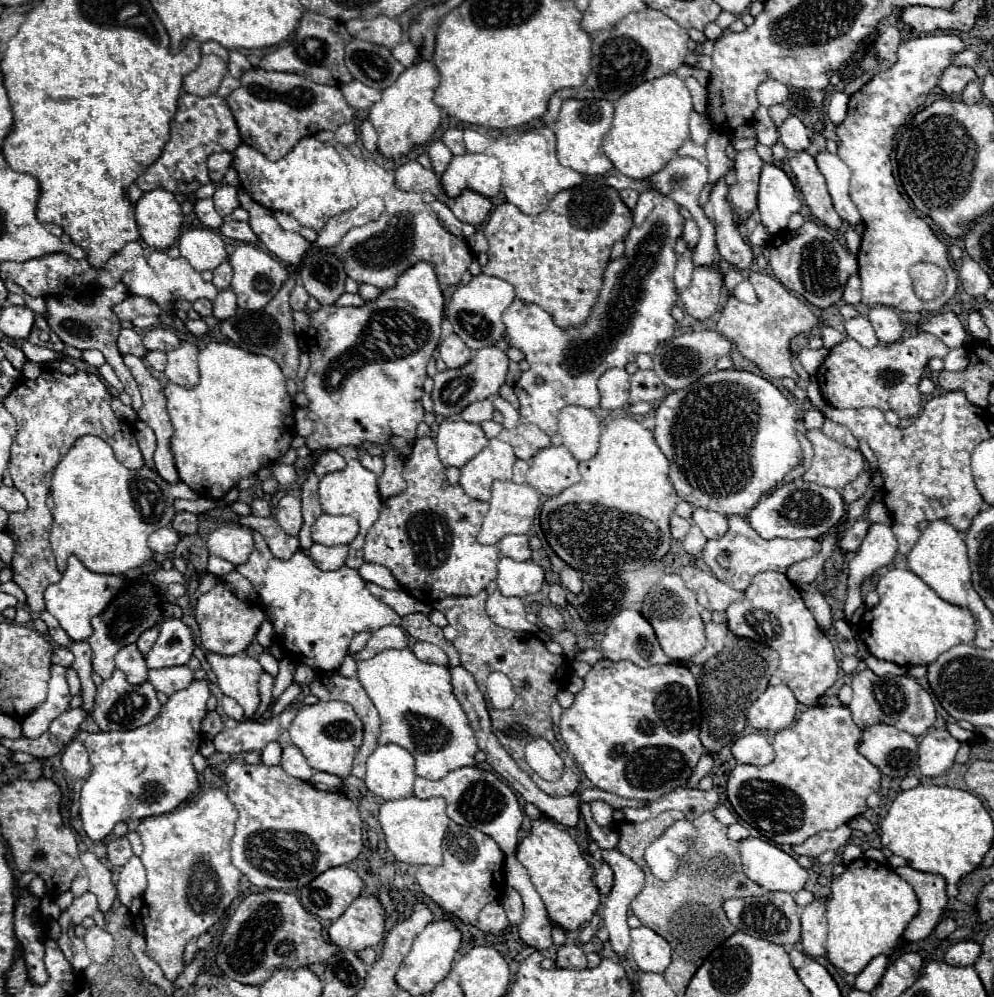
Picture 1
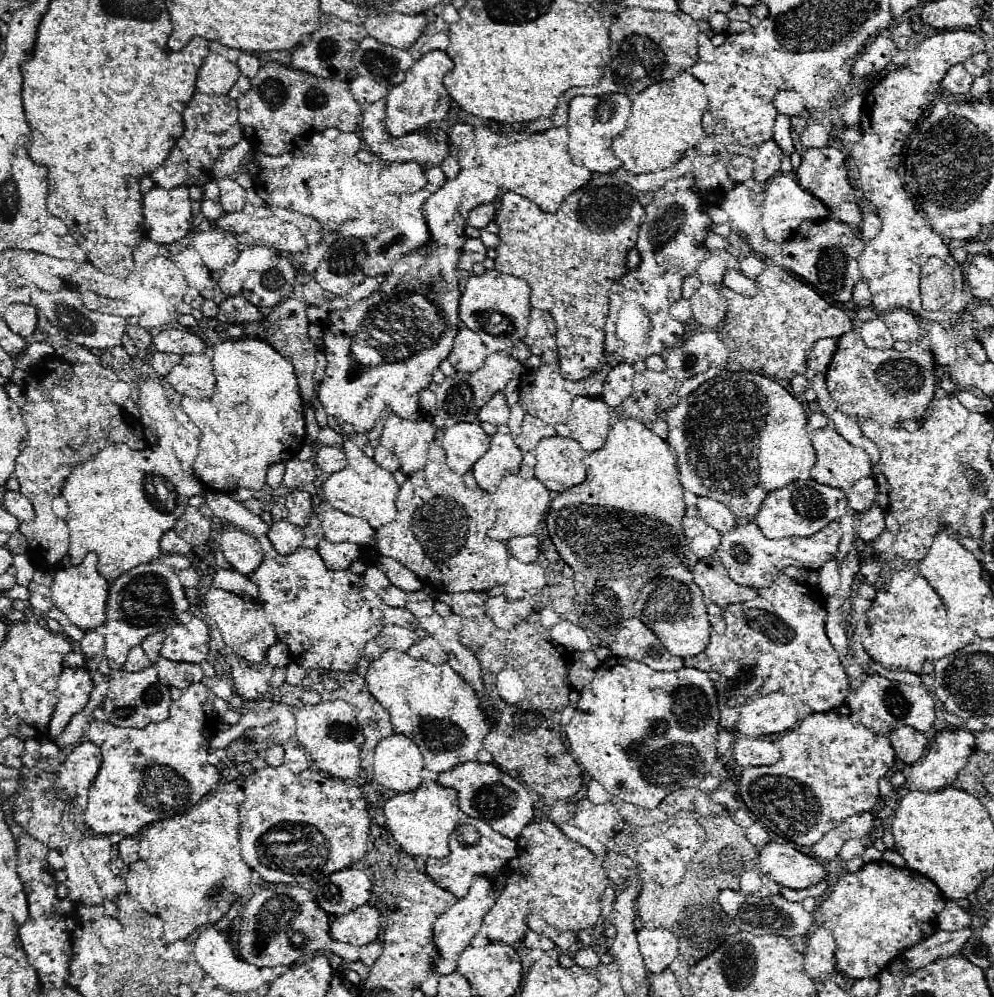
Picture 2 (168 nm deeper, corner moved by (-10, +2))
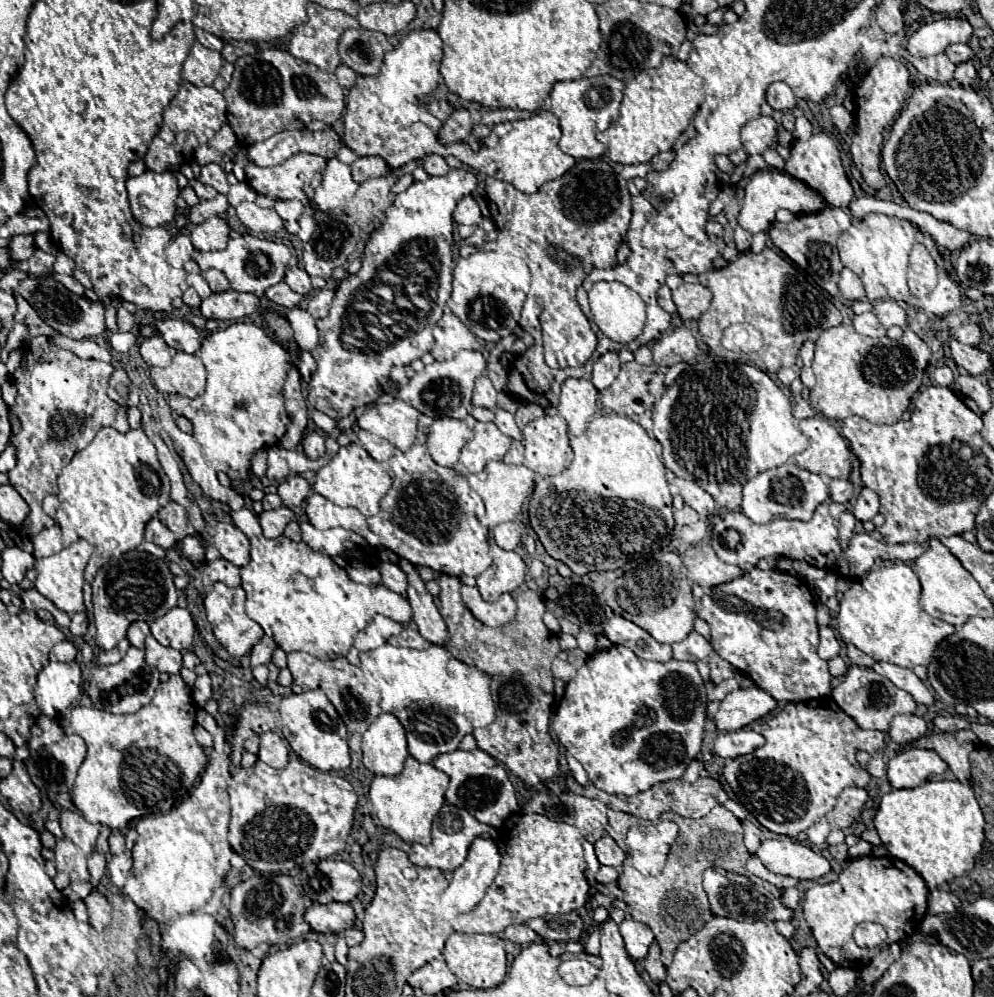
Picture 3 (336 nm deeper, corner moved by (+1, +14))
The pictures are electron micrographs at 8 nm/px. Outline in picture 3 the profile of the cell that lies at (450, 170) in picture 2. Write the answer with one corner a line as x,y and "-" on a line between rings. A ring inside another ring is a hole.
426,155
422,167
424,167
424,171
426,171
428,175
434,175
434,177
446,175
446,173
450,171
450,167
448,167
446,161
444,161
444,157
440,157
440,155

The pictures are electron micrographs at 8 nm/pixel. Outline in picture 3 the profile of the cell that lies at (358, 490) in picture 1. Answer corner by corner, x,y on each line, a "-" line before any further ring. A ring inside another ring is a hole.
350,443
346,447
340,447
340,451
332,457
332,461
316,473
314,491
340,507
356,507
360,513
370,517
378,513
380,499
386,495
390,485
392,477
388,469
382,463
374,461
358,443

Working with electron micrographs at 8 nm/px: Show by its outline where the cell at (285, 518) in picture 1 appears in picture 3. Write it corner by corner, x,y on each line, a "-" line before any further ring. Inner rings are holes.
288,475
280,485
278,485
278,495
282,497
284,505
294,509
304,503
304,499
310,493
310,483
302,475

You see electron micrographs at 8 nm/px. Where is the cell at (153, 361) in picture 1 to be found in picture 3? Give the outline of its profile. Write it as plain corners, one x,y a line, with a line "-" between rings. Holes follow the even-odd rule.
162,337
144,339
140,343
140,353
148,365
156,365
156,367
168,367
172,357
176,355
176,351
172,347
168,347

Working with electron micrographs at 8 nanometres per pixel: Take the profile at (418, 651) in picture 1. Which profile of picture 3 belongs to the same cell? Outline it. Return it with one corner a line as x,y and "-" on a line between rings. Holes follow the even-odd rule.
406,625
400,635
390,639
390,643
396,645
396,647
412,647
412,649
426,649
426,647
430,647
430,643
412,625

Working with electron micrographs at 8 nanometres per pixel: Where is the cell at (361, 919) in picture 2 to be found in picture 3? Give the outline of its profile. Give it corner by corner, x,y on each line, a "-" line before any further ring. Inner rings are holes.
312,903
304,911
304,921
316,931
316,933
342,933
350,927
354,927
356,915
348,903

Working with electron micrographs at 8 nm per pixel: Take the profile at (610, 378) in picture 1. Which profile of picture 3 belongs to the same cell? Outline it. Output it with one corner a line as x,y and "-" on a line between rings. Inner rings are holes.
604,353
594,361
594,371
592,371
592,383
598,391
606,389
612,385
612,381
618,377
620,371
620,359
616,353

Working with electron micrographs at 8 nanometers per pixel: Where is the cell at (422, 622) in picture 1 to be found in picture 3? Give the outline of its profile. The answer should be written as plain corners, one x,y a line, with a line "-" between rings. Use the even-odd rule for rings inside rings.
380,563
378,565
378,571
380,571
380,577
382,577
382,583
390,589
390,591
394,591
394,593
398,593
398,595
402,595
402,597
406,597
406,573
402,573
394,563

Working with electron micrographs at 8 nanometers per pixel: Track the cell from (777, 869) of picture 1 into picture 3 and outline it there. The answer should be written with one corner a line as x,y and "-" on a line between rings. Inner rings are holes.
788,837
762,841
756,857
764,863
768,871
794,879
814,881
824,877
832,869
824,855
818,855
808,845
802,845

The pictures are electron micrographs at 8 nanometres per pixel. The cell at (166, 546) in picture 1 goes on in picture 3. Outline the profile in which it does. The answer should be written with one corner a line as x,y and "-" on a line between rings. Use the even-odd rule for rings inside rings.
156,517
148,521
148,525
146,525
146,533
144,533
144,539
156,543
156,545
162,547
162,549
170,549
170,547
174,547
174,543
176,543
174,533
172,533
168,527
164,527

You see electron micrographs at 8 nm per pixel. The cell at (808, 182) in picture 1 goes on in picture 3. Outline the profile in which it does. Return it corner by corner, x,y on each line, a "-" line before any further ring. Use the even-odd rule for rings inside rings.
814,133
808,141
794,141
790,147
790,159
786,161
786,171
794,179
798,179
798,181
810,185
814,191
818,191
826,199
826,203
832,207
846,209
854,197
854,189
846,177
846,171
844,171
842,159
840,159
840,151
826,133

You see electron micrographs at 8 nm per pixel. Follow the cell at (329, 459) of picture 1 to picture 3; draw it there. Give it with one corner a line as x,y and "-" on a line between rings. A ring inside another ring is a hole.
310,433
302,439
302,447
310,459
318,459
324,455
324,437
318,433

